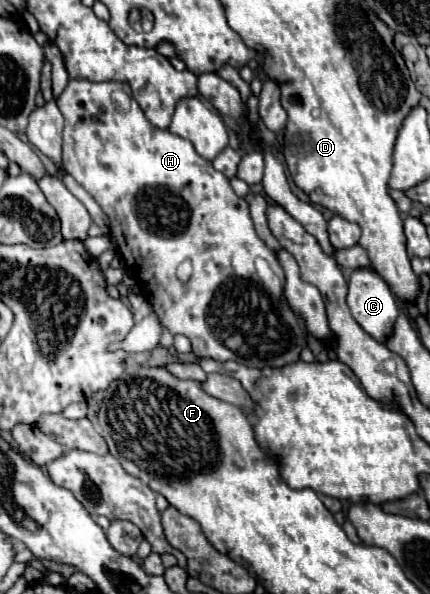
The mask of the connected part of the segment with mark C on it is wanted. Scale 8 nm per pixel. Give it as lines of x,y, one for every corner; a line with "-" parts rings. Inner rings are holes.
358,269
352,273
348,283
348,307
352,311
352,317
358,321
358,325
378,343
386,343
388,337
394,331
394,323
400,315
400,307
388,287
388,283
372,269

